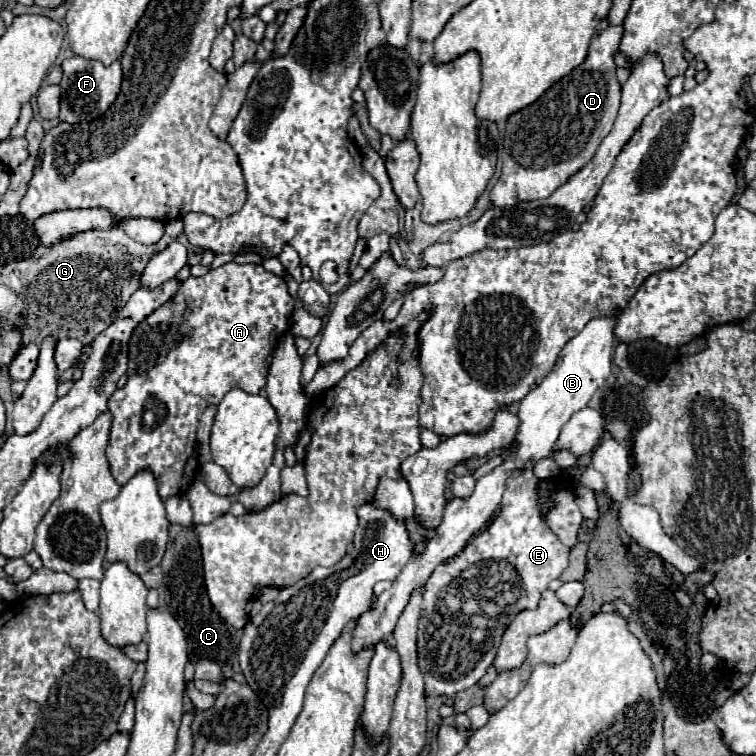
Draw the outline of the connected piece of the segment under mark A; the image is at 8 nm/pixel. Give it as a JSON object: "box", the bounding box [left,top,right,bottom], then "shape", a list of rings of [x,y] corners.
{"box":[106,262,296,500],"shape":[[[228,262],[200,278],[190,276],[184,280],[168,302],[134,328],[128,344],[128,382],[108,400],[112,428],[106,456],[120,486],[136,472],[148,468],[156,478],[162,500],[186,492],[192,476],[196,476],[196,426],[200,414],[210,404],[218,404],[232,388],[248,394],[262,392],[268,374],[266,356],[274,350],[274,338],[278,342],[278,334],[290,328],[294,306],[296,300],[290,296],[282,276],[264,270],[260,264]]]}

